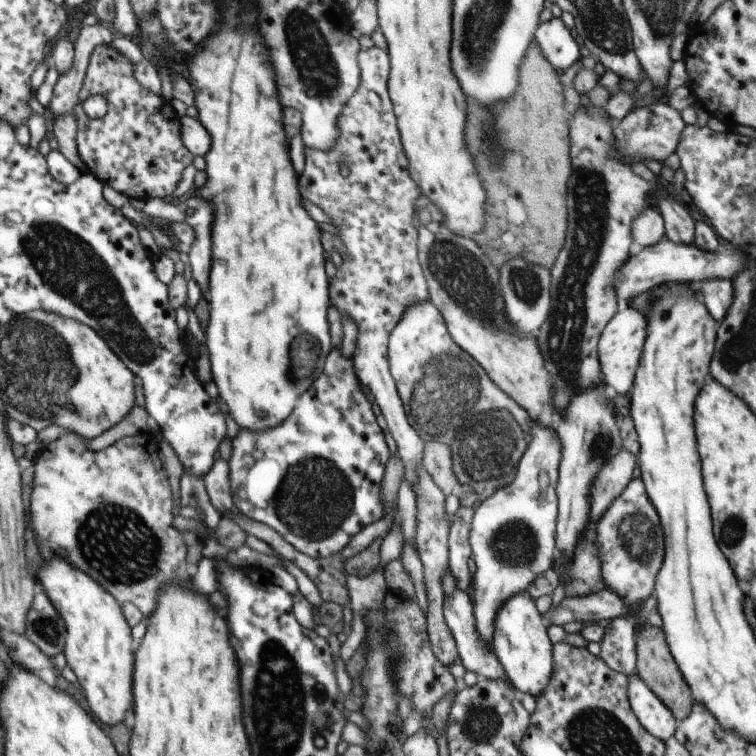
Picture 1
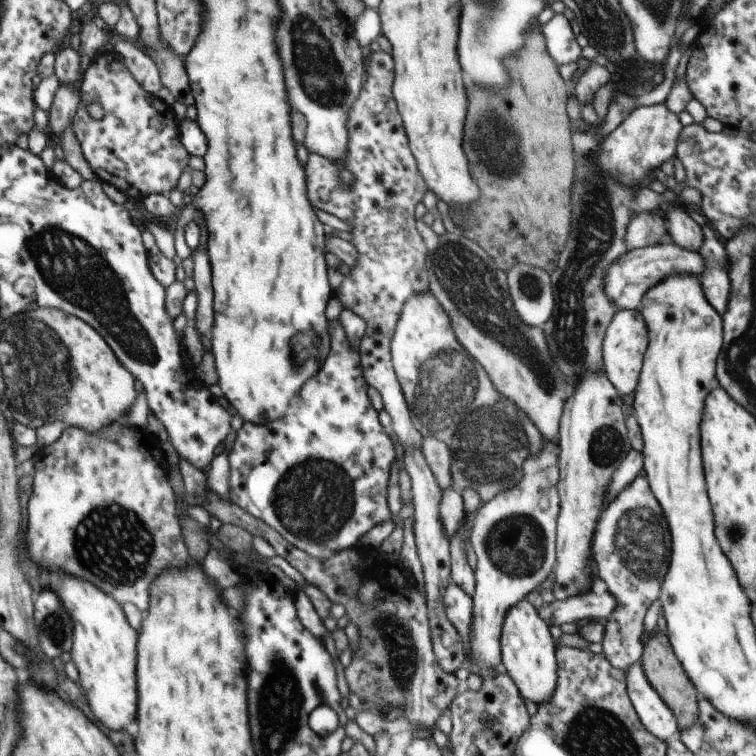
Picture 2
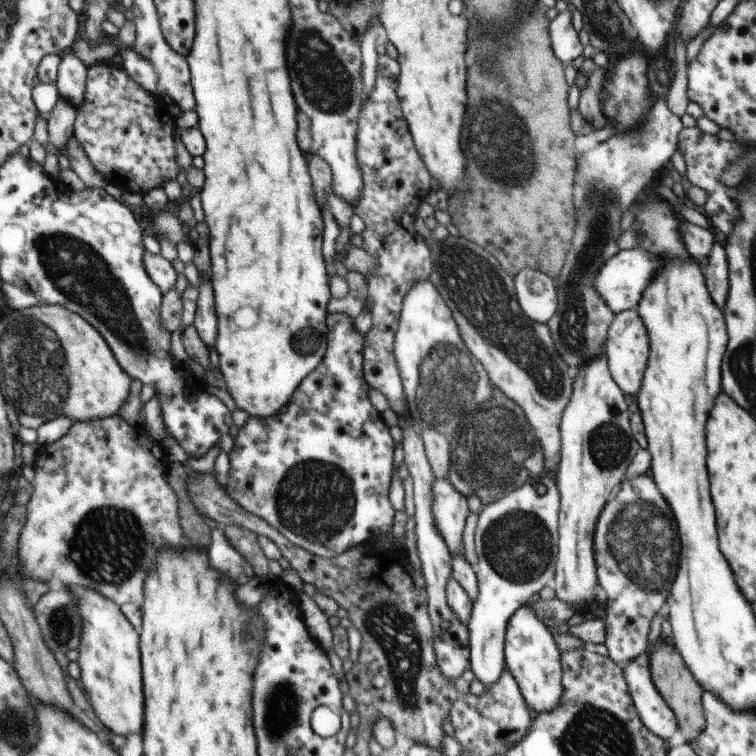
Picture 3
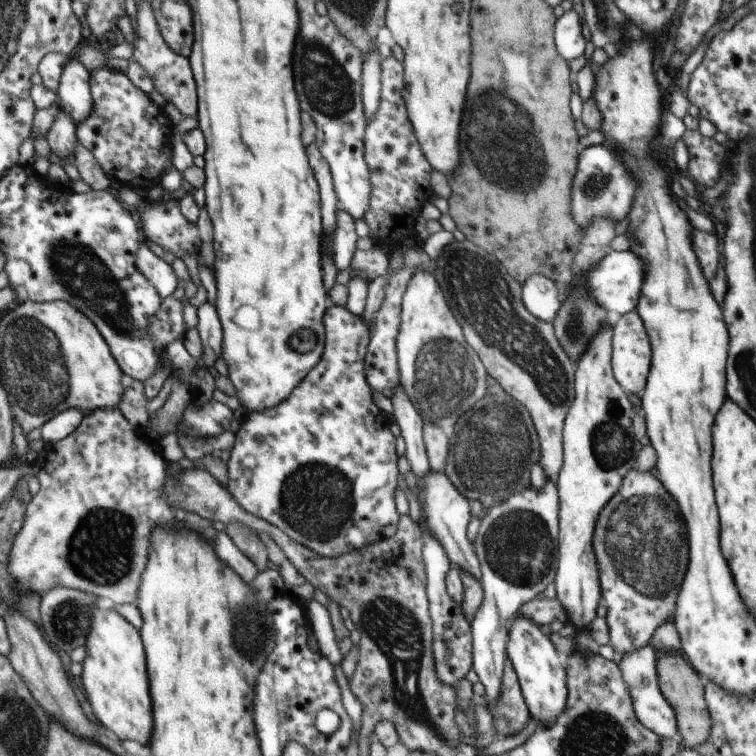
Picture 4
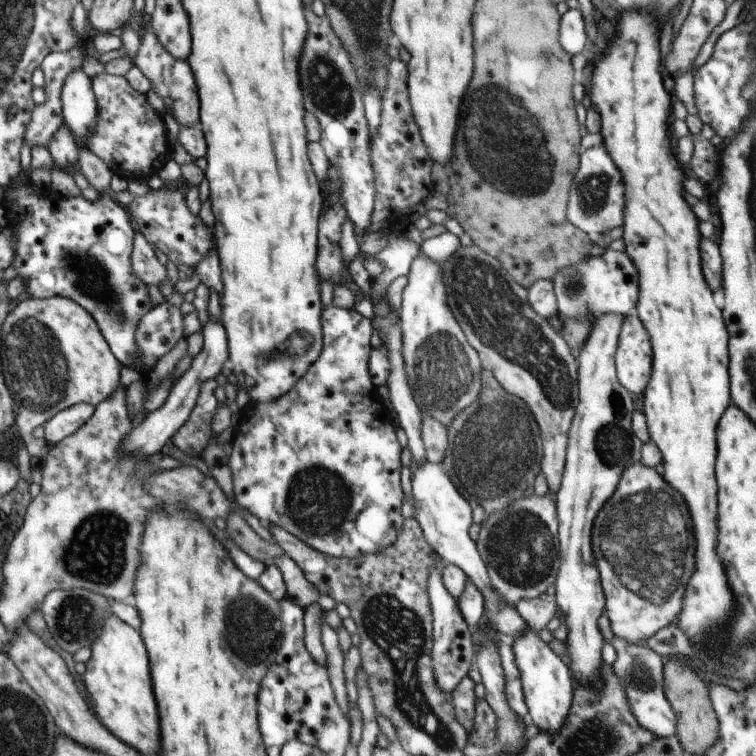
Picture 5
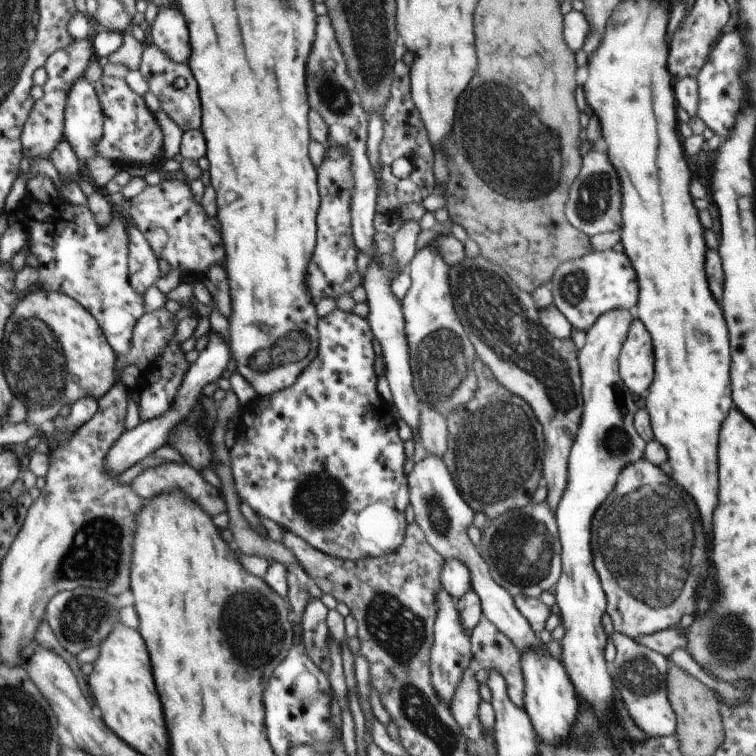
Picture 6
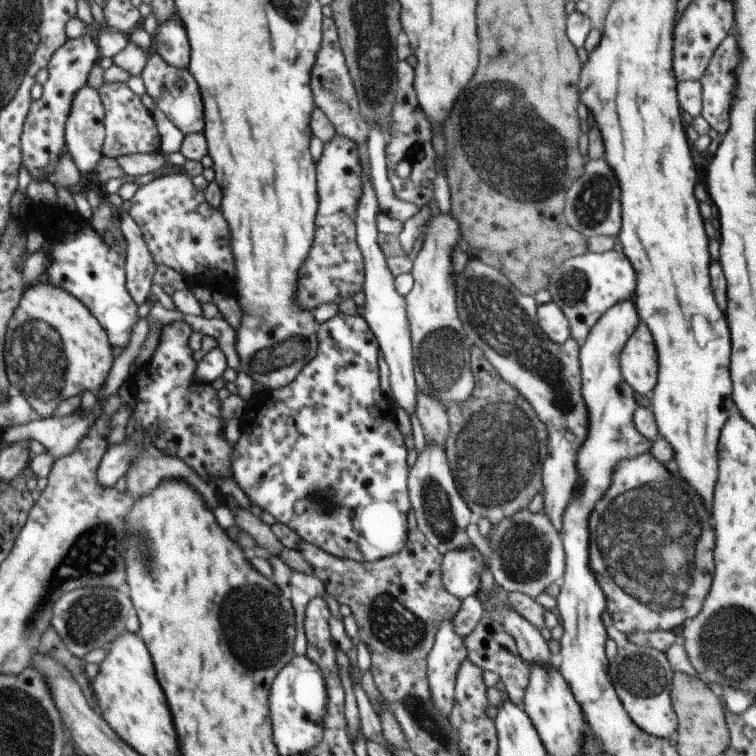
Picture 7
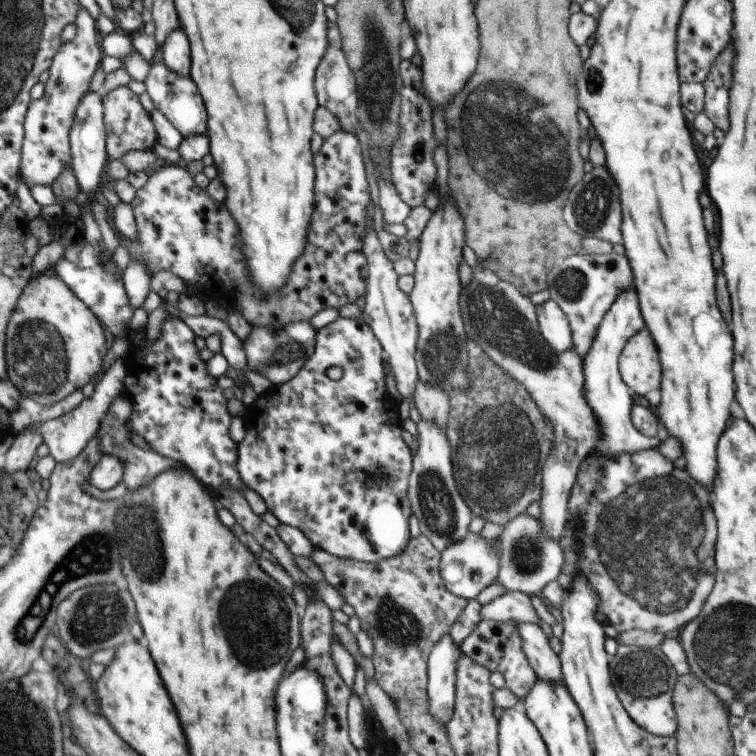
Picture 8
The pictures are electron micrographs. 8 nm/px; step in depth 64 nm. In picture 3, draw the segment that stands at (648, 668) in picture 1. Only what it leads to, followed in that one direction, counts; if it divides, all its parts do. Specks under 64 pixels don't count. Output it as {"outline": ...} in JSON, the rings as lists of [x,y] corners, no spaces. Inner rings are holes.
{"outline":[[[659,639],[654,648],[649,649],[649,670],[652,683],[660,692],[665,704],[672,710],[677,719],[677,726],[682,734],[691,742],[698,737],[705,728],[705,719],[701,704],[703,689],[692,677],[689,669],[684,665],[680,654],[670,646],[670,642]]]}

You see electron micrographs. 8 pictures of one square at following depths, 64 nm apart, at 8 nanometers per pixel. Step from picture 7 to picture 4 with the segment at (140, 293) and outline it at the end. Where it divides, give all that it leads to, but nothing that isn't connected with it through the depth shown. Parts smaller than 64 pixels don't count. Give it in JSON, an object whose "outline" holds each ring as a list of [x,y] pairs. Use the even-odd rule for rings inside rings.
{"outline":[[[146,242],[139,248],[137,265],[139,272],[155,286],[160,297],[168,297],[174,293],[178,279],[172,266],[153,254]]]}

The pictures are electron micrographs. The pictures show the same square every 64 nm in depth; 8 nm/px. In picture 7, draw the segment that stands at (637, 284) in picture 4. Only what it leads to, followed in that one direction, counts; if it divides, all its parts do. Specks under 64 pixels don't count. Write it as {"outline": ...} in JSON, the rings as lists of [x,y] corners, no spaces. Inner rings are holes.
{"outline":[[[623,252],[591,253],[568,258],[556,267],[548,286],[552,301],[569,320],[571,337],[584,343],[598,319],[620,300],[633,300],[636,290],[636,272]]]}

